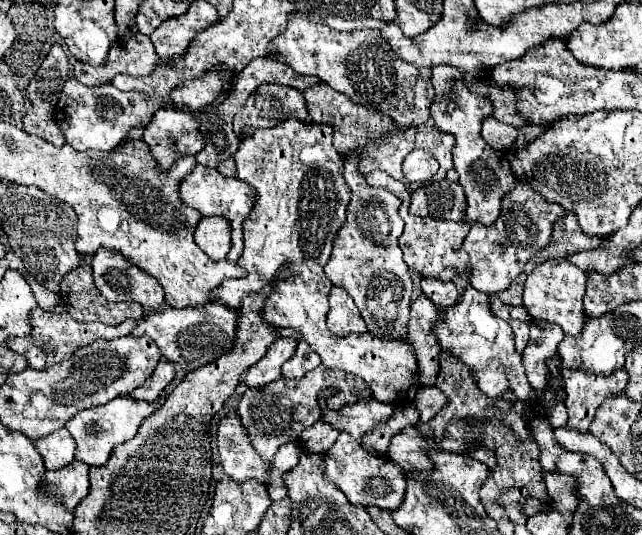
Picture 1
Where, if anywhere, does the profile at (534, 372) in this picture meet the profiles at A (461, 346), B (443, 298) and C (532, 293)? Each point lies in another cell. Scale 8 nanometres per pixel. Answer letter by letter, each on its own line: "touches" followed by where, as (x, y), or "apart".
A: touches (526, 376)
B: apart
C: touches (549, 321)

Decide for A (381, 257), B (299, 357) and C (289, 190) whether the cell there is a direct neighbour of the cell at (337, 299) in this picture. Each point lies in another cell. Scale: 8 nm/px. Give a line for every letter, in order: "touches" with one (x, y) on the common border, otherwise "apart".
A: touches (354, 304)
B: apart
C: touches (326, 316)

